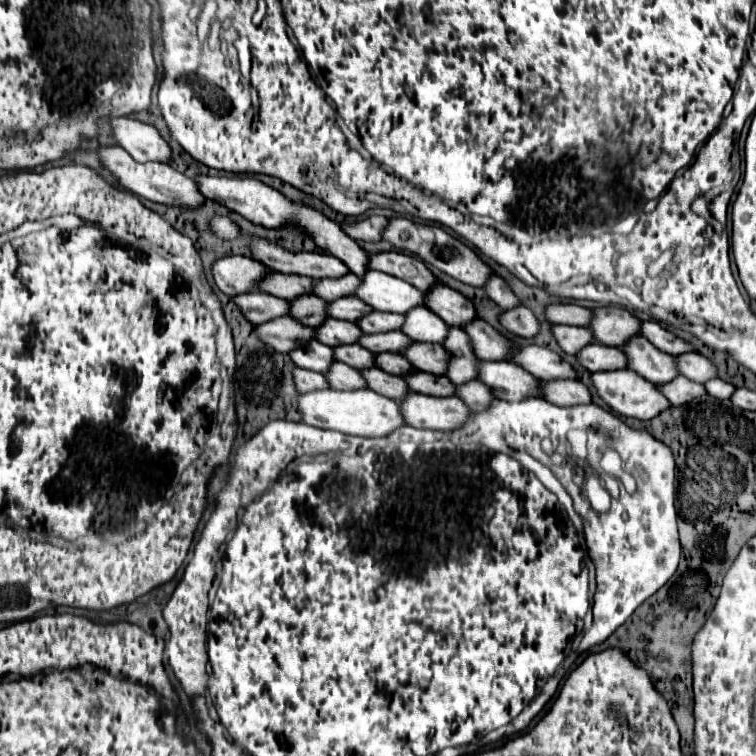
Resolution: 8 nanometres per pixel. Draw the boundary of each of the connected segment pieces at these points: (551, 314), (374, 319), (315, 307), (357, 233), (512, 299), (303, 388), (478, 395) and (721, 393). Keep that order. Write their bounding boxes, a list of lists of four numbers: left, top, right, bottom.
[[545,304,591,326],[355,312,403,334],[289,296,327,328],[339,216,385,242],[483,276,517,308],[293,368,329,394],[455,380,493,412],[703,378,735,400]]

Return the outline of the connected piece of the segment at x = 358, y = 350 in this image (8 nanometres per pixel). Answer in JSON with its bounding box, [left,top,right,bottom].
[333,344,373,370]

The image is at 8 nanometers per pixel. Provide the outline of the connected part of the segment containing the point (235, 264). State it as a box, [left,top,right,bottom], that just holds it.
[213,256,267,296]

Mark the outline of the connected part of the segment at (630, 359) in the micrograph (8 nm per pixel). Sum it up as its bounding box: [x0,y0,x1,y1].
[619,336,677,384]

